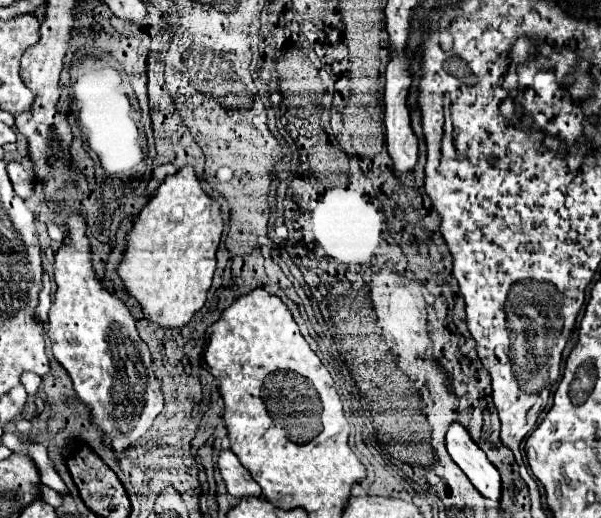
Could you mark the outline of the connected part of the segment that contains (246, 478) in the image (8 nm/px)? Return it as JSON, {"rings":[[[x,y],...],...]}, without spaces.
{"rings":[[[225,449],[221,451],[219,469],[227,483],[229,495],[233,495],[235,499],[261,497],[261,487],[257,485],[257,481],[249,475],[249,471],[239,463],[239,459],[231,451],[225,451]]]}

